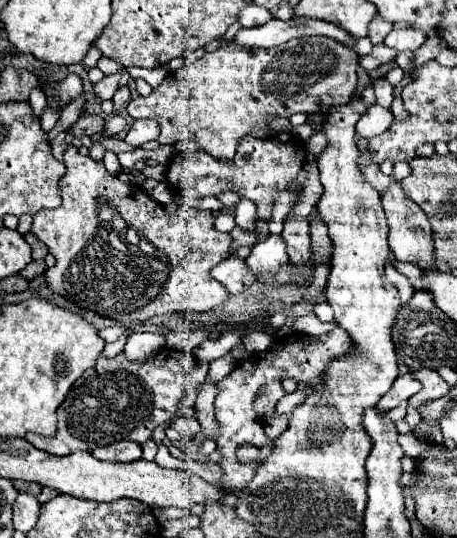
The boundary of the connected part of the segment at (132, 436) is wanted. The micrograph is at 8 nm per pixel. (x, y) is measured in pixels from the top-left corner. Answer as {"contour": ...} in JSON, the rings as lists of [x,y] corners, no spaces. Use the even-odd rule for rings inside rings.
{"contour":[[[163,348],[155,358],[147,360],[147,362],[133,362],[127,360],[123,352],[119,352],[115,358],[105,358],[99,356],[97,364],[93,368],[89,368],[69,390],[69,396],[65,398],[65,402],[59,406],[57,410],[57,432],[51,438],[45,436],[37,436],[33,432],[29,432],[29,436],[25,436],[27,442],[31,442],[35,448],[45,450],[49,454],[55,456],[67,456],[75,450],[95,450],[97,446],[107,446],[119,440],[133,440],[137,444],[145,444],[147,440],[151,440],[153,430],[163,424],[165,420],[169,420],[169,416],[177,410],[177,404],[183,396],[183,388],[181,382],[187,378],[185,368],[181,366],[181,358],[185,356],[185,352],[177,350],[177,348]]]}

